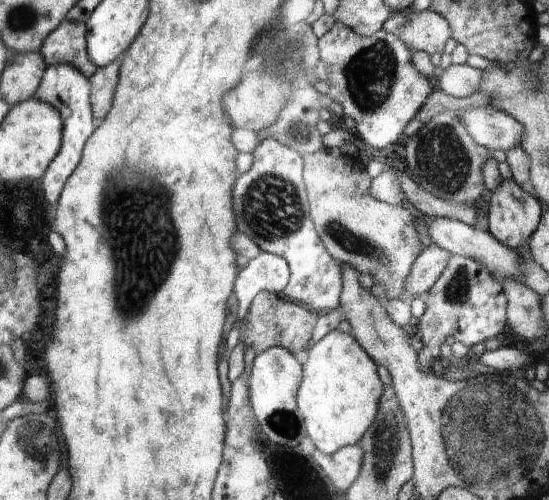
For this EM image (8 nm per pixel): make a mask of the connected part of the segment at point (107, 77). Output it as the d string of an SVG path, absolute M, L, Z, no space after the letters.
M123 56L116 62L112 62L110 66L99 68L94 77L91 78L91 102L97 125L110 111L122 61L124 61Z

